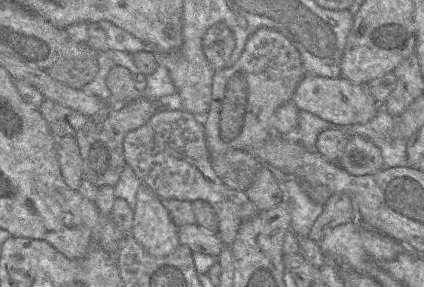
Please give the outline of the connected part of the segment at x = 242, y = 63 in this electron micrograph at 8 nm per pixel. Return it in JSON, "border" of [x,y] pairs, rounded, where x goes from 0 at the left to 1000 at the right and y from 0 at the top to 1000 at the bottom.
{"border":[[[639,98],[601,108],[583,139],[561,213],[505,251],[493,383],[476,415],[495,551],[550,519],[590,530],[646,467],[637,436],[642,401],[658,373],[689,348],[717,261],[703,174],[667,118]]]}

